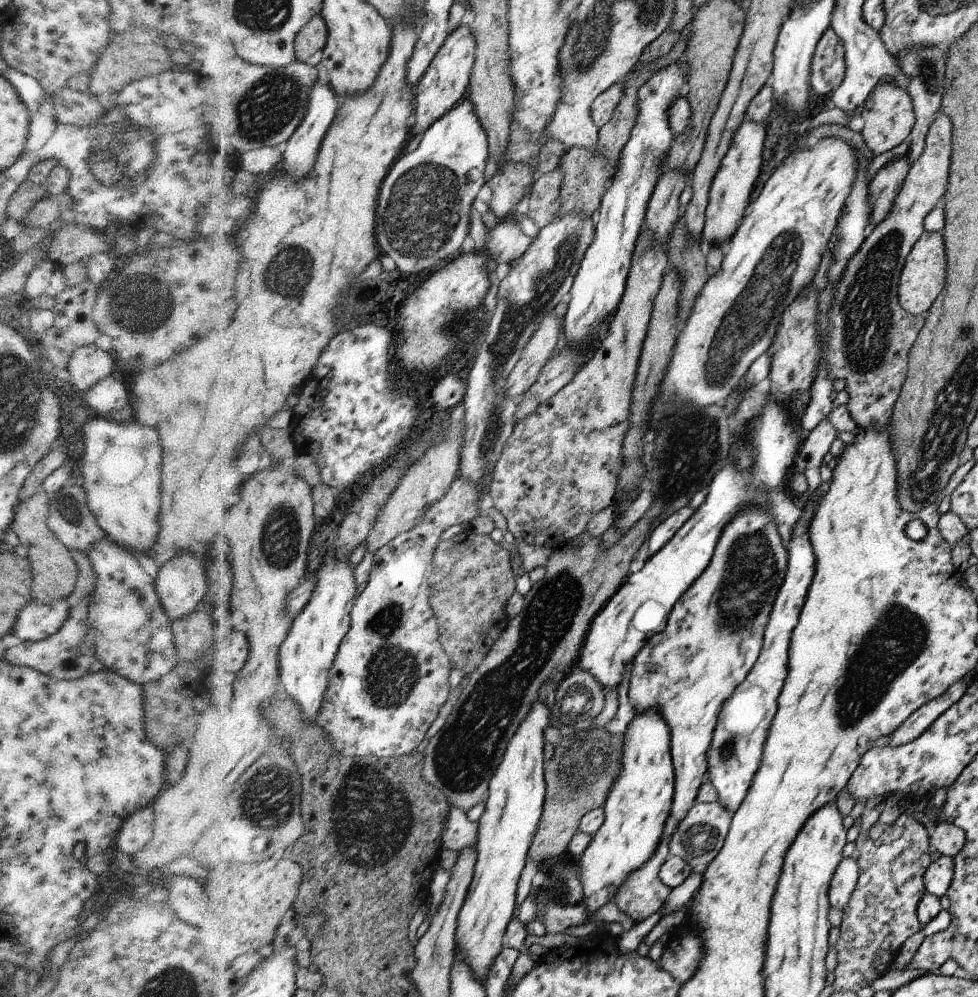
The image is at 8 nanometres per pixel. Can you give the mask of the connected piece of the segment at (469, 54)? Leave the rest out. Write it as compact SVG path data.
M468 25L458 27L453 34L446 41L446 44L440 50L440 54L436 56L436 60L432 62L432 66L426 72L426 76L422 79L422 82L415 88L417 92L417 111L416 111L416 124L414 125L414 132L412 135L426 134L428 130L432 128L441 118L444 118L452 109L457 105L460 105L466 98L464 92L468 88L468 82L470 80L470 72L472 72L472 64L475 64L474 56L476 54L476 39L472 34Z

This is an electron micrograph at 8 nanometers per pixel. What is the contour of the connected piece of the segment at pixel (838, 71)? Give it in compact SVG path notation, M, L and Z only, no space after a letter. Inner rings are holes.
M830 27L818 40L811 64L810 87L819 96L834 93L846 76L846 45Z

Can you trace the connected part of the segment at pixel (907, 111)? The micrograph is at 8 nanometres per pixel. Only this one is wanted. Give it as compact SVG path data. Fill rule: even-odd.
M887 79L878 83L865 100L866 104L861 113L865 125L861 134L875 156L896 148L904 138L908 138L914 126L914 112L912 112L910 97L901 80Z

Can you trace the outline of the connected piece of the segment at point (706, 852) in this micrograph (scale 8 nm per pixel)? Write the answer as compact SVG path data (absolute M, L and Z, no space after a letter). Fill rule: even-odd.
M696 801L687 817L676 826L675 833L668 841L671 853L688 862L692 868L702 865L706 868L723 849L733 819L732 812L727 807L720 806L719 802L700 803Z

